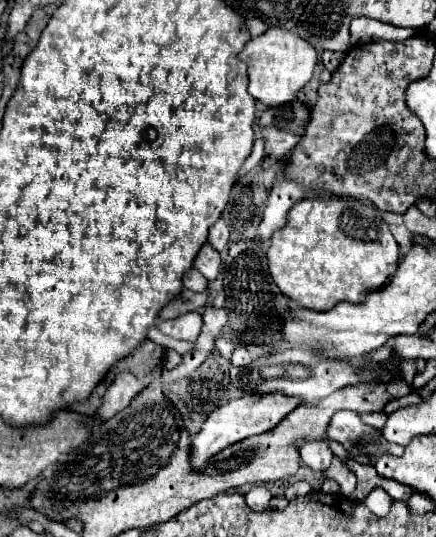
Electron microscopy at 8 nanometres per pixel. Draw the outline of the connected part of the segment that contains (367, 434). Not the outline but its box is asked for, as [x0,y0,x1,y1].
[326,411,384,459]

